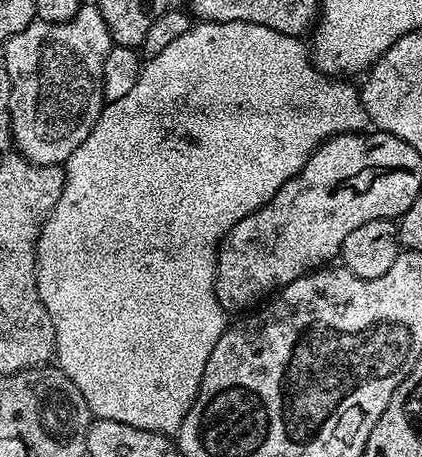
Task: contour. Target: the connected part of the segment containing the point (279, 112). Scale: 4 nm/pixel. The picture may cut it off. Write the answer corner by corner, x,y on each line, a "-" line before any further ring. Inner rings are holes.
226,21
225,23
197,22
189,31
182,33
182,37
177,37
167,49
162,49
162,53
151,56
141,66
138,81
134,81
134,89
130,89
130,93
126,93
126,97
118,97
118,101
113,103
105,102
102,113
94,125
94,129
90,129
86,141
82,141
82,145
78,145
78,149
74,149
74,153
70,153
67,163
63,164
62,197
58,197
58,205
54,205
54,209
38,237
36,284
38,285
38,297
42,301
46,313
50,313
50,321
54,325
55,362
60,370
66,373
66,377
70,377
70,381
74,381
74,385
78,385
78,393
82,393
88,410
92,412
95,418
105,419
106,421
122,421
122,425
134,425
134,429
146,429
169,437
175,436
179,432
182,421
186,417
186,413
190,413
198,389
202,385
202,373
206,369
206,361
210,361
210,353
214,353
214,345
218,345
218,337
222,337
226,326
226,312
216,296
216,253
220,250
220,243
224,240
224,234
230,229
234,229
234,225
238,225
238,221
242,221
242,217
246,217
257,211
262,205
266,205
266,201
270,201
270,197
274,197
274,193
278,193
278,189
282,189
282,185
286,185
286,181
290,181
290,177
294,177
300,172
302,165
306,163
309,156
316,151
321,143
326,142
327,139
333,139
336,135
354,135
363,132
369,126
364,102
360,100
360,91
357,88
352,88
348,84
351,82
345,81
343,78
326,75
319,71
312,61
309,48
305,44
303,47
300,43
303,42
297,36
278,33
266,25
239,23
238,21

